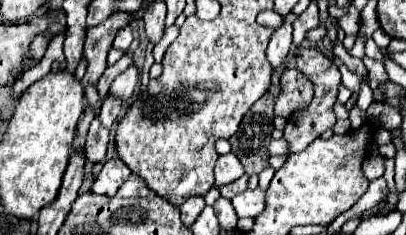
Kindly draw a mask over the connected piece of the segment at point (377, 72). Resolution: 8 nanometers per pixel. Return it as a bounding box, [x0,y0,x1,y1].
[362,58,388,102]

